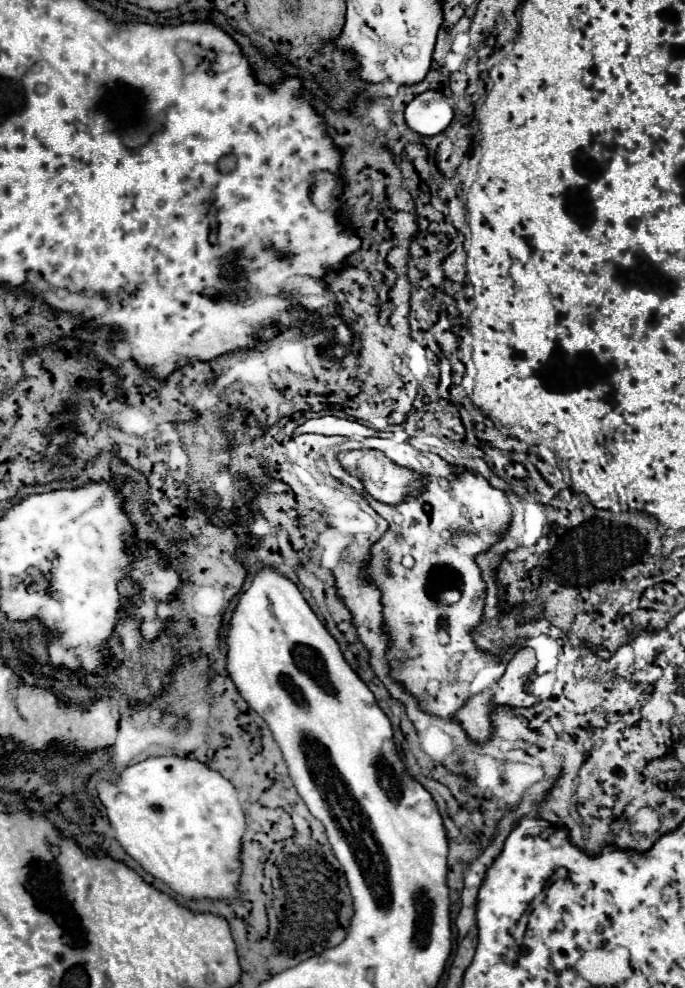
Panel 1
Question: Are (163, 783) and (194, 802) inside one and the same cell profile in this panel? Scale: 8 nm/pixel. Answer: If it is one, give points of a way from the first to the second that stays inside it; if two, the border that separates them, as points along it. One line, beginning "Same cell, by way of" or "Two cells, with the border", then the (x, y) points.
Same cell, by way of (177, 792)

